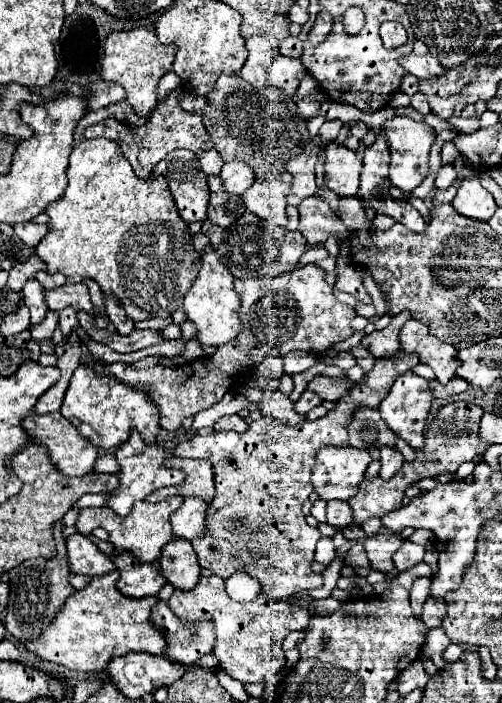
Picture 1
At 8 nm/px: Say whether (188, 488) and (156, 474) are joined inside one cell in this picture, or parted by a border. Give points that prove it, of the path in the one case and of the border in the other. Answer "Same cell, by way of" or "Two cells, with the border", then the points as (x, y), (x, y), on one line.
Two cells, with the border (146, 500), (153, 491), (163, 487), (178, 485), (185, 480), (185, 473), (178, 469), (164, 466), (167, 454)

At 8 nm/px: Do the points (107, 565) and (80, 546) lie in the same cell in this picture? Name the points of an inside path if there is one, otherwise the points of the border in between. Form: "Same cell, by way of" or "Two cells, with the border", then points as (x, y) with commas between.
Same cell, by way of (93, 559)

